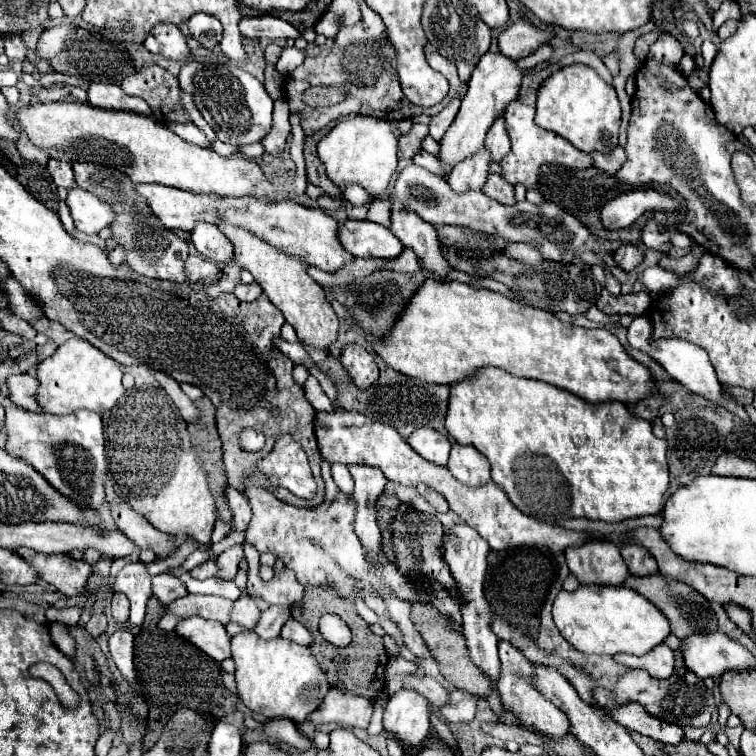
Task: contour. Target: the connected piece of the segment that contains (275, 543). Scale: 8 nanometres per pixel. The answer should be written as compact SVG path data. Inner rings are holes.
M245 486L245 498L249 500L251 504L251 510L253 510L253 518L251 518L251 524L245 532L245 538L249 544L253 544L259 552L271 552L275 554L279 560L283 560L285 568L295 572L297 580L303 584L303 586L331 586L337 590L337 594L341 598L345 598L349 604L355 604L355 598L363 598L363 594L373 594L373 596L381 596L383 588L389 588L393 592L395 598L401 598L401 600L409 600L409 602L429 602L429 604L435 604L437 610L445 616L445 620L453 626L453 630L461 632L463 630L463 618L461 618L461 606L459 606L459 600L453 598L449 594L447 588L443 588L439 582L433 582L433 578L425 578L423 582L415 582L411 580L409 576L401 574L399 568L387 560L383 548L379 546L377 554L373 556L373 560L369 560L369 554L365 552L361 540L357 538L355 530L353 530L353 524L355 524L355 500L353 496L347 496L343 492L337 494L337 498L331 502L331 504L319 504L315 508L295 508L295 506L289 506L285 502L279 502L275 498L275 494L271 494L271 490L267 488L261 488L261 486Z

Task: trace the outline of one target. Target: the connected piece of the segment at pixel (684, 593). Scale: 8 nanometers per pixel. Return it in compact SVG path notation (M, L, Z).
M661 572L649 574L649 576L629 576L623 582L625 588L631 588L635 592L639 592L641 596L645 596L651 604L655 604L665 618L671 624L671 632L677 638L685 638L689 634L707 634L707 632L715 632L717 630L717 616L711 610L709 602L705 596L701 596L697 590L693 590L691 586L687 586L685 582L679 580L667 580Z

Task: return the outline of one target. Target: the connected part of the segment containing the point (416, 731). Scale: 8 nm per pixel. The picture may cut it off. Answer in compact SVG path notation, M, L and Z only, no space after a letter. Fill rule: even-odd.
M399 690L389 698L383 714L383 728L405 748L421 746L429 734L429 724L429 706L423 694Z

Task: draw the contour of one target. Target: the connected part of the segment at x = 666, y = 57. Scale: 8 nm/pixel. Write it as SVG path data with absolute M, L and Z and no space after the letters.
M661 34L649 48L647 58L657 60L657 62L667 62L667 64L679 64L683 56L683 46L673 34Z

